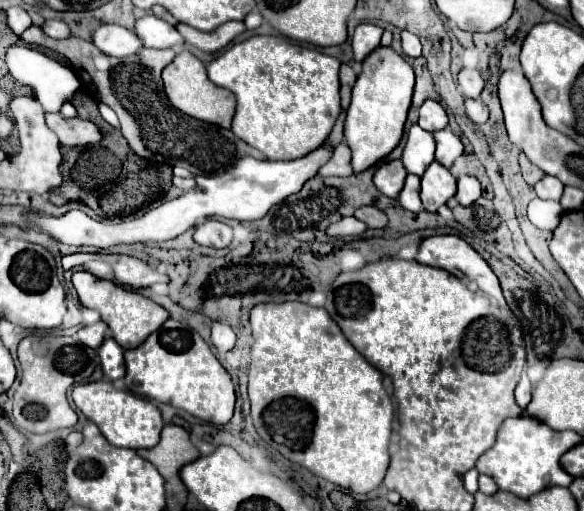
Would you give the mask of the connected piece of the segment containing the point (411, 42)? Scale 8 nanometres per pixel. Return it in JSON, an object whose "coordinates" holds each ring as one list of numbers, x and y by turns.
{"coordinates":[[402,31,402,49,408,57,420,57,420,39,410,31]]}

